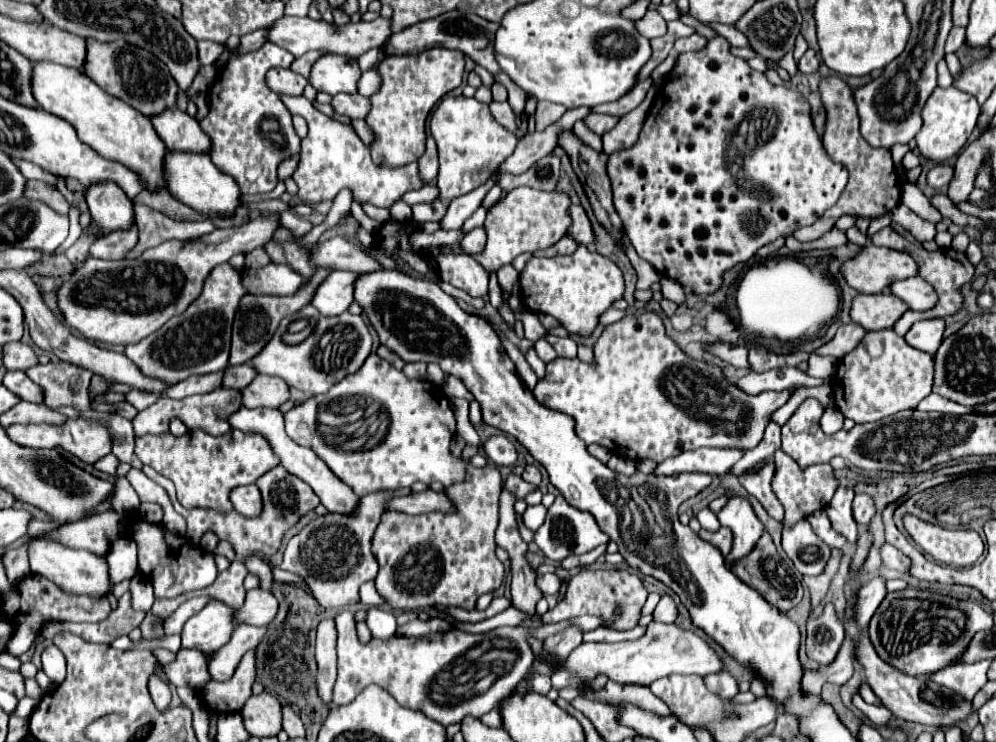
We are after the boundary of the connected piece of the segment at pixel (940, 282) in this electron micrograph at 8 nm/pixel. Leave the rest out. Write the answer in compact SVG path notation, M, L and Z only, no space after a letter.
M891 226L881 228L881 230L873 236L873 244L877 244L877 246L887 246L887 248L893 248L893 250L899 250L899 252L909 254L909 256L917 262L917 266L919 266L919 276L921 276L923 280L929 280L929 284L933 284L933 288L935 288L935 292L937 292L937 298L939 298L937 304L935 304L931 310L925 310L925 312L907 310L907 312L895 322L895 326L893 326L893 330L895 330L897 334L903 336L903 334L913 326L913 322L917 322L917 320L923 320L923 318L939 318L939 316L945 318L945 316L949 316L949 314L953 314L953 312L959 310L961 300L963 300L963 298L961 298L961 286L967 284L967 282L971 282L973 272L975 272L975 268L969 264L969 260L967 260L965 254L955 252L953 248L951 248L951 254L949 254L949 250L927 252L925 248L907 242L907 240L905 240L903 236L899 236Z

